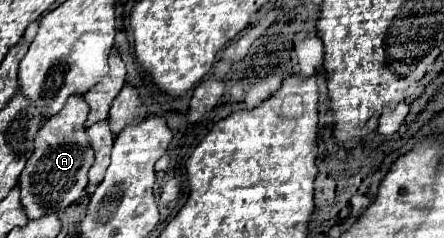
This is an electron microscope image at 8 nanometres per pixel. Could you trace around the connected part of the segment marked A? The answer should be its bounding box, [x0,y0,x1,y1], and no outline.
[20,97,94,219]

